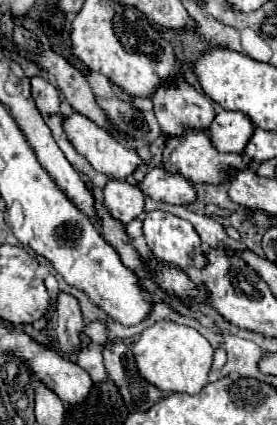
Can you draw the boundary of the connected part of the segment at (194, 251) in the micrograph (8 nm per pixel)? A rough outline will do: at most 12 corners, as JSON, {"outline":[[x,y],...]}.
{"outline":[[152,211],[144,237],[154,257],[204,269],[206,255],[190,221]]}

